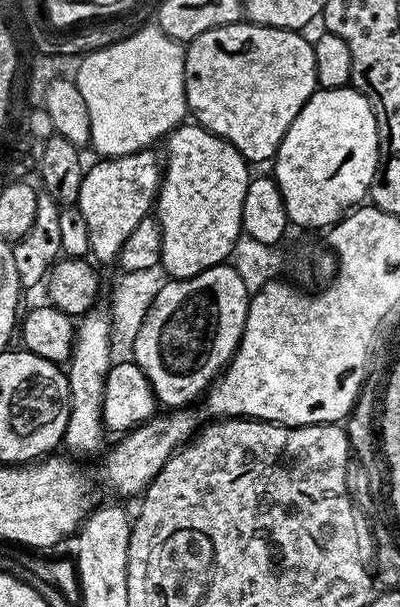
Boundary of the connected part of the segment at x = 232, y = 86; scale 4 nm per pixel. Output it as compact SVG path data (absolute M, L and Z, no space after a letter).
M240 21L229 25L221 25L217 29L209 29L209 33L201 33L201 37L197 37L193 42L186 44L183 57L185 61L185 97L187 98L187 110L193 116L194 122L198 126L204 127L205 130L212 131L217 137L232 143L243 154L243 158L247 160L248 164L263 163L266 159L267 162L274 160L277 149L281 145L289 125L293 125L293 117L297 117L297 113L301 113L305 101L309 101L309 97L315 94L317 90L315 48L312 40L310 38L307 40L305 36L306 34L298 31L269 29L256 23Z

